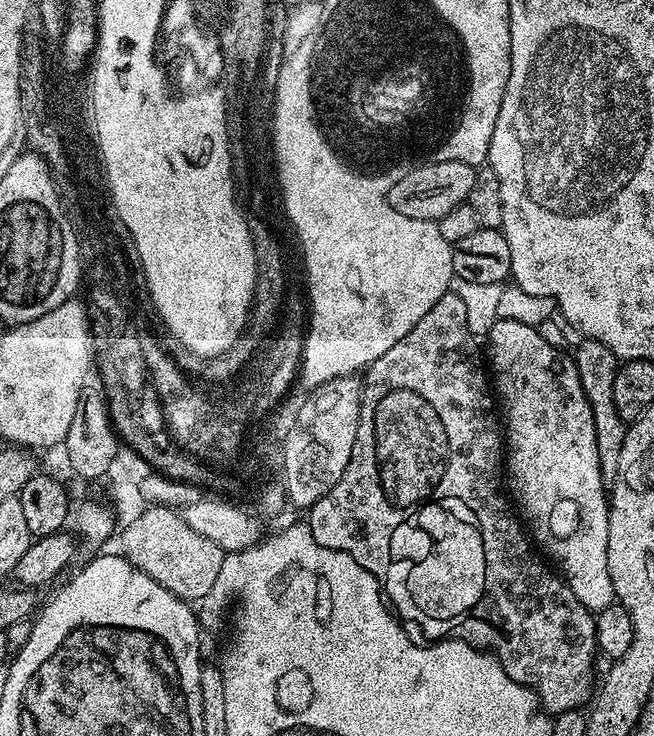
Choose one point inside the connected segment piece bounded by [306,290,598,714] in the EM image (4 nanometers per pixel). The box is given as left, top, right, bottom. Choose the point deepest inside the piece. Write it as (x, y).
(424, 503)

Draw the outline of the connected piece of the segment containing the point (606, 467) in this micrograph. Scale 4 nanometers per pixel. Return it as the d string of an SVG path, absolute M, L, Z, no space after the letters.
M587 338L574 348L574 359L578 378L582 382L582 390L590 402L590 410L594 416L594 434L598 442L598 462L602 478L605 482L611 482L616 479L618 458L622 458L622 446L628 433L626 422L620 417L618 410L614 410L614 378L618 361L609 348L602 346L597 340Z

